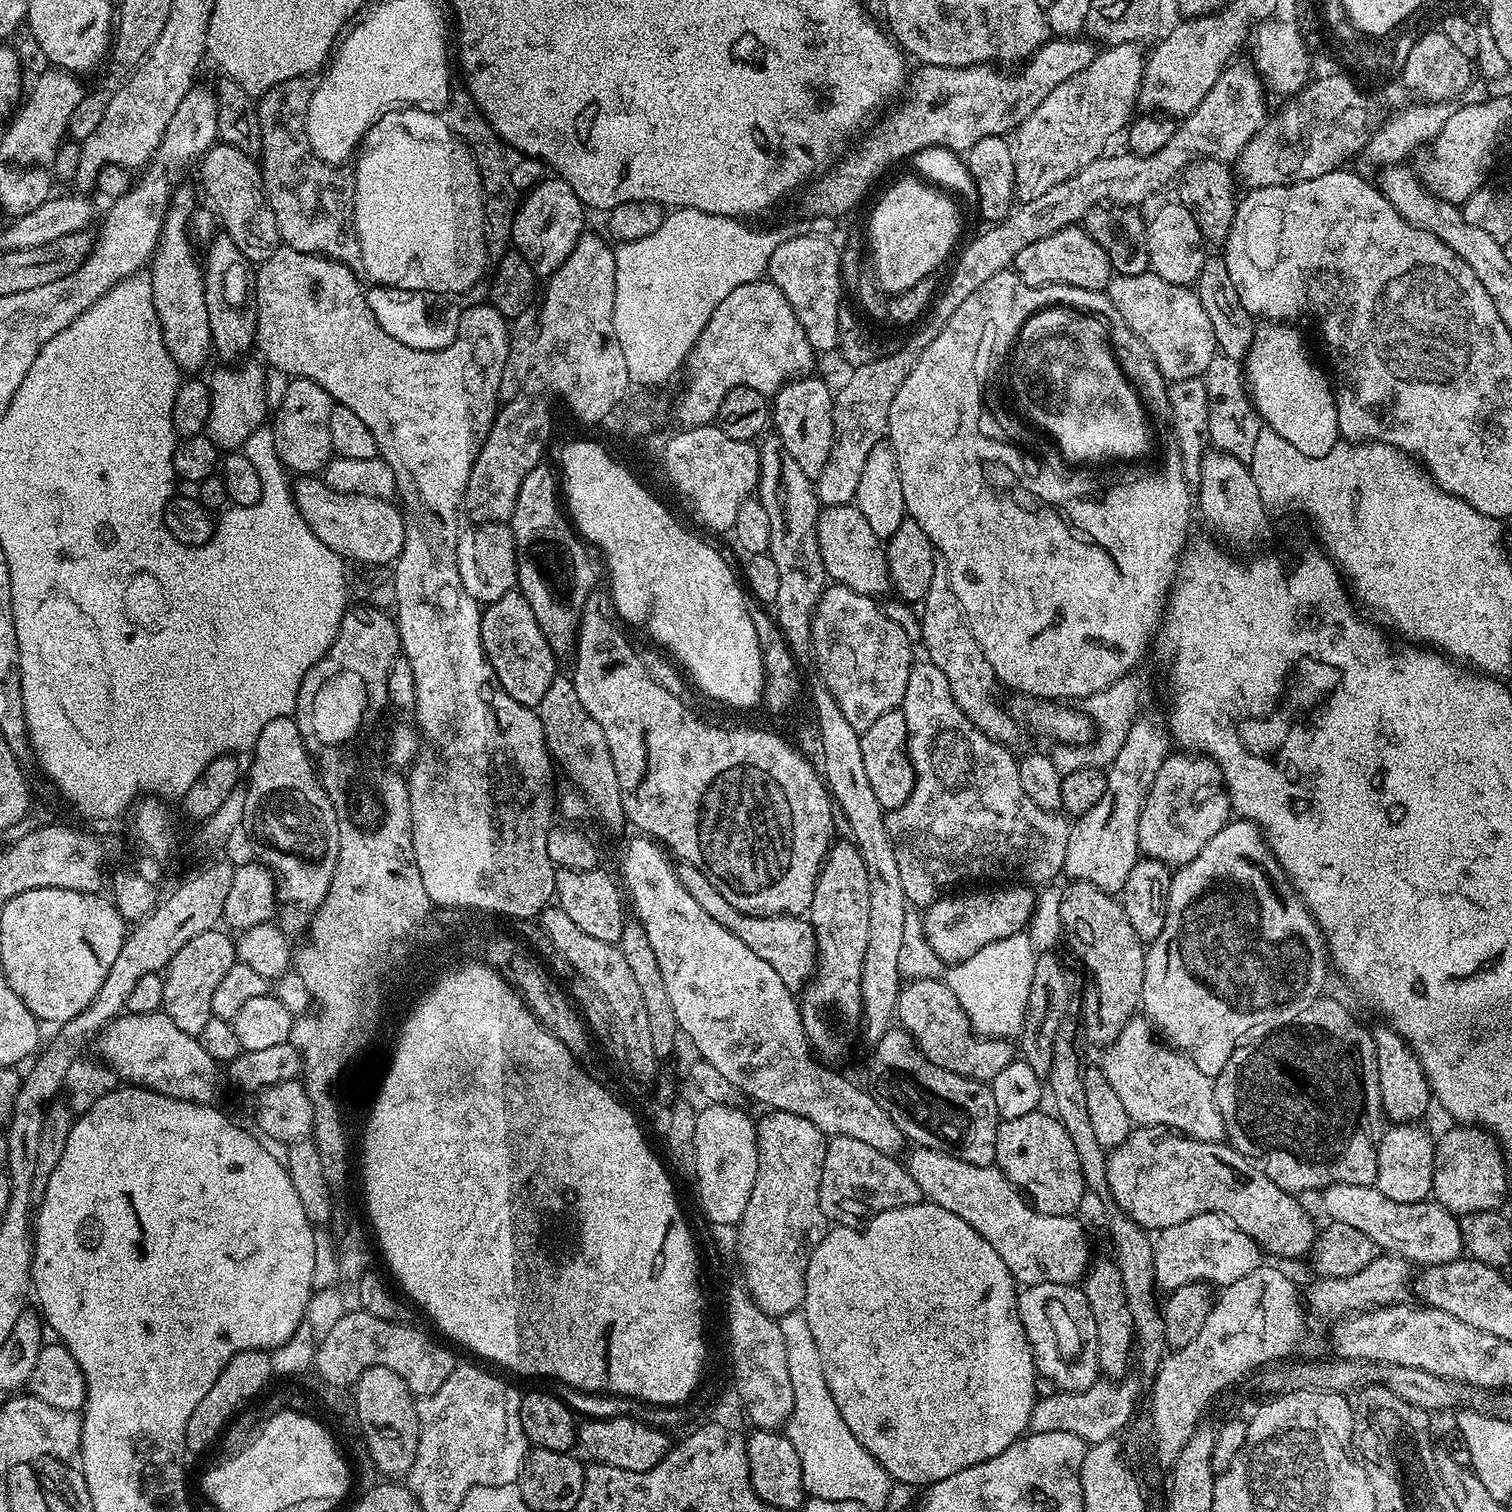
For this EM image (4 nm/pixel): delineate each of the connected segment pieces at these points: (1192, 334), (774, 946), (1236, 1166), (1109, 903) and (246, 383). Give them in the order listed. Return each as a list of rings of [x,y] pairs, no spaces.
[[[1147,270],[1133,276],[1113,275],[1106,291],[1108,300],[1116,307],[1115,315],[1129,333],[1132,331],[1148,347],[1168,382],[1205,375],[1218,353],[1216,335],[1210,324],[1210,314],[1189,285],[1166,282],[1166,278]]]
[[[681,863],[678,868],[680,884],[686,888],[690,898],[718,922],[718,926],[726,926],[734,938],[742,938],[758,958],[778,973],[778,978],[786,982],[786,986],[793,990],[800,990],[811,981],[816,971],[816,935],[812,929],[811,923],[807,919],[799,916],[747,916],[744,912],[734,910],[722,894],[718,894],[715,886],[710,886],[710,878],[702,870],[694,866]]]
[[[1136,1126],[1132,1133],[1117,1148],[1107,1153],[1106,1178],[1108,1196],[1117,1204],[1123,1215],[1129,1216],[1138,1226],[1149,1230],[1159,1230],[1178,1226],[1186,1218],[1198,1214],[1219,1212],[1225,1220],[1240,1228],[1252,1237],[1265,1253],[1281,1256],[1284,1260],[1296,1260],[1299,1256],[1307,1257],[1312,1251],[1318,1235],[1317,1225],[1312,1225],[1308,1212],[1299,1204],[1293,1193],[1282,1190],[1251,1160],[1227,1142],[1206,1142],[1193,1140],[1172,1130],[1159,1126]]]
[[[1077,880],[1067,885],[1064,897],[1061,899],[1061,926],[1063,928],[1063,935],[1068,936],[1068,944],[1076,951],[1078,959],[1084,963],[1084,968],[1088,971],[1088,989],[1084,992],[1084,1024],[1082,1020],[1082,1032],[1088,1035],[1088,1040],[1092,1044],[1100,1044],[1099,1046],[1107,1046],[1112,1044],[1118,1038],[1118,1034],[1126,1022],[1131,1020],[1133,1016],[1137,1015],[1138,1009],[1141,1007],[1140,999],[1142,998],[1142,978],[1144,977],[1144,953],[1146,951],[1145,945],[1140,942],[1138,935],[1130,926],[1130,920],[1126,916],[1124,905],[1113,893],[1103,892],[1098,890],[1098,886],[1090,886],[1090,882],[1082,882]]]
[[[244,364],[241,368],[220,368],[212,376],[210,381],[211,396],[209,398],[209,418],[206,427],[206,435],[216,444],[220,450],[240,450],[248,439],[257,435],[258,429],[265,423],[264,415],[269,415],[268,388],[264,385],[264,372],[256,364]]]

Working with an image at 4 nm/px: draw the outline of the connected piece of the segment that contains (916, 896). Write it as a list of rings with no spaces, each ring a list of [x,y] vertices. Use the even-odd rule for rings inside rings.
[[[931,662],[913,663],[912,673],[908,679],[906,694],[902,711],[906,718],[909,733],[913,737],[916,736],[933,736],[936,739],[938,747],[944,751],[944,761],[940,764],[937,772],[923,773],[922,784],[924,788],[924,796],[914,794],[911,799],[903,806],[895,810],[889,811],[885,815],[884,821],[888,827],[888,836],[892,840],[892,845],[896,847],[896,857],[898,858],[898,874],[902,874],[902,890],[906,894],[909,905],[918,907],[917,909],[927,909],[929,904],[935,904],[941,899],[955,884],[960,884],[963,880],[996,880],[992,882],[1000,882],[1003,876],[1013,876],[1013,881],[1023,882],[1028,886],[1047,885],[1049,882],[1055,881],[1057,877],[1064,871],[1064,859],[1066,858],[1066,842],[1068,841],[1069,821],[1065,819],[1060,812],[1047,812],[1042,810],[1042,806],[1038,806],[1032,799],[1030,794],[1026,794],[1026,790],[1022,790],[1022,778],[1020,777],[1020,766],[1017,757],[1012,757],[1013,749],[991,740],[986,734],[982,734],[982,730],[978,730],[970,722],[970,718],[966,718],[966,714],[962,714],[960,707],[954,702],[954,694],[950,694],[950,682],[946,682],[946,674],[942,674],[942,670],[938,670],[938,666],[934,666]]]

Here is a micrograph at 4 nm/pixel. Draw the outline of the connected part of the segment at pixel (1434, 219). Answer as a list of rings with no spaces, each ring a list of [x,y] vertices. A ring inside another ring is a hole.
[[[1397,162],[1385,167],[1383,169],[1385,172],[1381,174],[1380,180],[1378,179],[1380,191],[1384,193],[1389,204],[1400,216],[1437,236],[1456,254],[1460,252],[1460,244],[1492,244],[1495,239],[1490,238],[1490,234],[1484,236],[1486,230],[1478,230],[1478,226],[1470,226],[1470,222],[1466,222],[1463,211],[1457,205],[1436,196],[1417,173],[1415,176],[1410,169],[1403,168],[1404,166],[1403,163]]]

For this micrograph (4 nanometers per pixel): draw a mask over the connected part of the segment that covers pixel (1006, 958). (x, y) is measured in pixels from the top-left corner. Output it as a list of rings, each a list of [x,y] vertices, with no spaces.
[[[1020,934],[1011,940],[988,944],[971,958],[960,964],[951,965],[947,969],[948,974],[944,976],[945,983],[958,998],[958,1002],[962,1006],[965,1016],[968,1017],[974,1032],[991,1039],[1010,1040],[1019,1035],[1029,1004],[1036,957],[1027,935]]]

